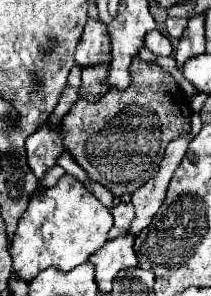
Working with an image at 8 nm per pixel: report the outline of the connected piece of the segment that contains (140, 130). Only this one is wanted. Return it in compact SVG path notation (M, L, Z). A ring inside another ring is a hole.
M133 57L129 75L131 85L127 89L111 87L97 101L87 101L85 97L79 97L79 101L61 121L61 129L65 129L65 151L75 157L75 161L87 171L93 181L111 189L115 197L121 197L123 193L133 193L145 181L149 181L157 171L157 163L165 153L165 145L173 137L191 129L191 107L187 101L181 101L181 89L171 73L167 73L155 63L147 63L139 57Z

